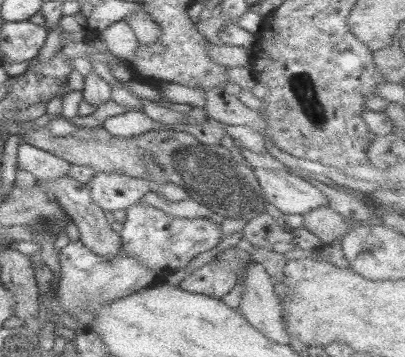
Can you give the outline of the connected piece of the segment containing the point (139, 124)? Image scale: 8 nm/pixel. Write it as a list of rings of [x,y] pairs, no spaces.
[[[128,111],[111,116],[104,121],[103,127],[115,137],[135,138],[150,130],[170,130],[169,125],[162,124],[146,116],[144,111]]]

